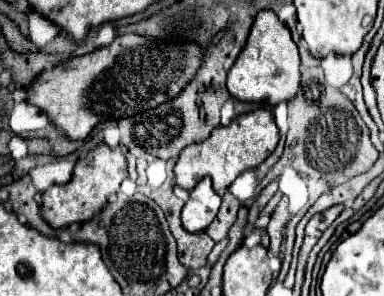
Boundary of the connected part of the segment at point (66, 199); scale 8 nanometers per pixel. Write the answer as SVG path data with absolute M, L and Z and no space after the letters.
M99 144L95 150L91 150L85 158L81 158L75 168L73 176L63 186L51 186L47 192L43 192L43 204L41 212L45 222L49 222L53 228L65 228L73 222L87 222L91 220L109 200L111 194L117 192L119 184L127 178L127 160L121 148L109 148L107 144Z

